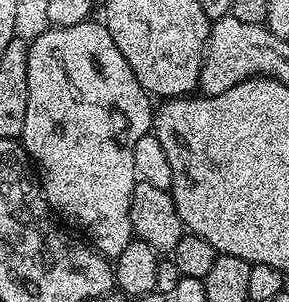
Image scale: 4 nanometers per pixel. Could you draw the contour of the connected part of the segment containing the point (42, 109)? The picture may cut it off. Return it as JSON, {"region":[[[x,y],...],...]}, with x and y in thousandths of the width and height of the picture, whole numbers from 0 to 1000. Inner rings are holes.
{"region":[[[311,63],[287,76],[260,76],[260,89],[170,89],[159,99],[159,109],[135,113],[100,149],[100,192],[93,195],[93,381],[80,394],[80,434],[66,464],[83,480],[104,536],[121,550],[121,570],[142,603],[142,636],[152,639],[156,666],[173,695],[215,735],[242,732],[256,745],[249,755],[270,775],[298,772],[298,778],[280,778],[301,788],[304,808],[318,811],[336,834],[360,844],[360,851],[401,858],[467,795],[446,702],[460,669],[460,636],[481,596],[471,493],[474,477],[502,450],[509,457],[519,450],[536,384],[536,348],[519,311],[505,308],[502,291],[481,275],[481,262],[467,262],[453,222],[439,222],[439,195],[426,195],[426,169],[412,169],[412,156],[398,156],[398,129],[384,129],[384,116],[346,66]]]}

